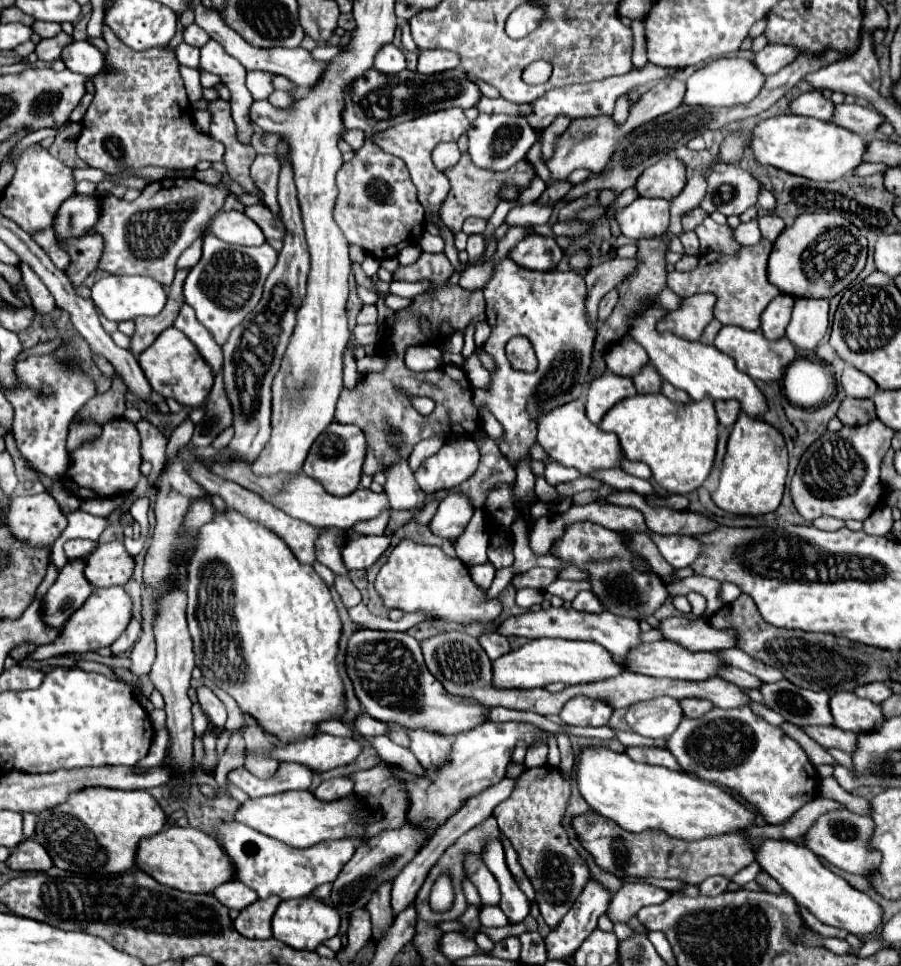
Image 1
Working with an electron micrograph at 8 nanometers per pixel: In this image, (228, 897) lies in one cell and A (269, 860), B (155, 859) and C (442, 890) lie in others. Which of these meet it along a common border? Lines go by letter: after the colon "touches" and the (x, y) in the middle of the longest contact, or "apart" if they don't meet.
A: touches (248, 886)
B: touches (222, 883)
C: apart

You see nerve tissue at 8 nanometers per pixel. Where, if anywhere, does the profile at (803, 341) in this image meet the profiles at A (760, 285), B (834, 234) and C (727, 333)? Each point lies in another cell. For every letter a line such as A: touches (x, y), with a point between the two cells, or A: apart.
A: apart
B: touches (813, 296)
C: touches (790, 341)

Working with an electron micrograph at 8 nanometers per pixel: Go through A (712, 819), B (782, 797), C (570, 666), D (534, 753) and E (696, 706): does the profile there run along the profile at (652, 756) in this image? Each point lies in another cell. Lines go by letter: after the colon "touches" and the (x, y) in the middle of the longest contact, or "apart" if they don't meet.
A: touches (651, 764)
B: touches (674, 758)
C: apart
D: apart
E: apart

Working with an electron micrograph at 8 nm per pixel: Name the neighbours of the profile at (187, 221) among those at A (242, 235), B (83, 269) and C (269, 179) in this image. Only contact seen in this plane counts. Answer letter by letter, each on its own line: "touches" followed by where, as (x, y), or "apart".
A: touches (211, 219)
B: touches (103, 246)
C: apart

